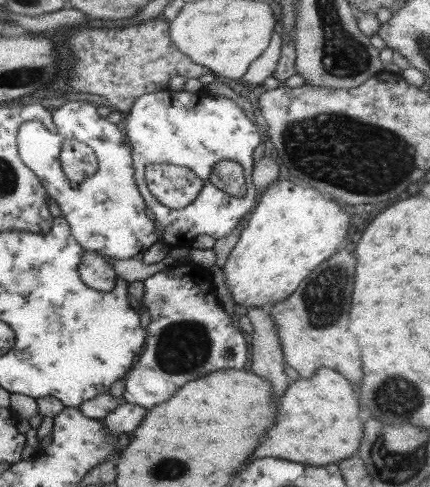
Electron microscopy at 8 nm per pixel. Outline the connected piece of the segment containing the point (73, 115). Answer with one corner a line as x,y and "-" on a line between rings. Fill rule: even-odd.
66,102
52,112
56,134
51,133
40,120
26,120
18,128
16,144
20,159
33,170
47,193
58,203
72,238
83,248
78,264
82,282
94,290
106,292
115,287
117,279
114,267
107,261
108,257
111,258
110,262
125,258
142,260
148,248
160,240
156,236
154,222
146,216
146,204
134,178
133,158
127,138
117,124
102,117
96,109
95,103
-
69,138
87,144
97,156
98,170
82,182
68,180
62,170
59,159
61,144

